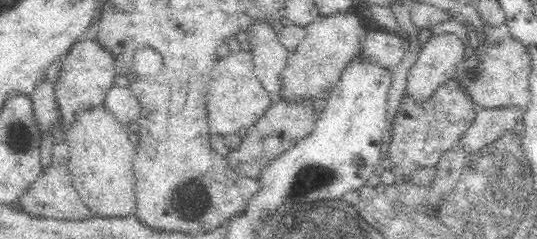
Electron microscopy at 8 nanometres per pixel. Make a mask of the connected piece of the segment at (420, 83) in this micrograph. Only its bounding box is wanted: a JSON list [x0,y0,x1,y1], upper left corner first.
[407,32,466,100]

